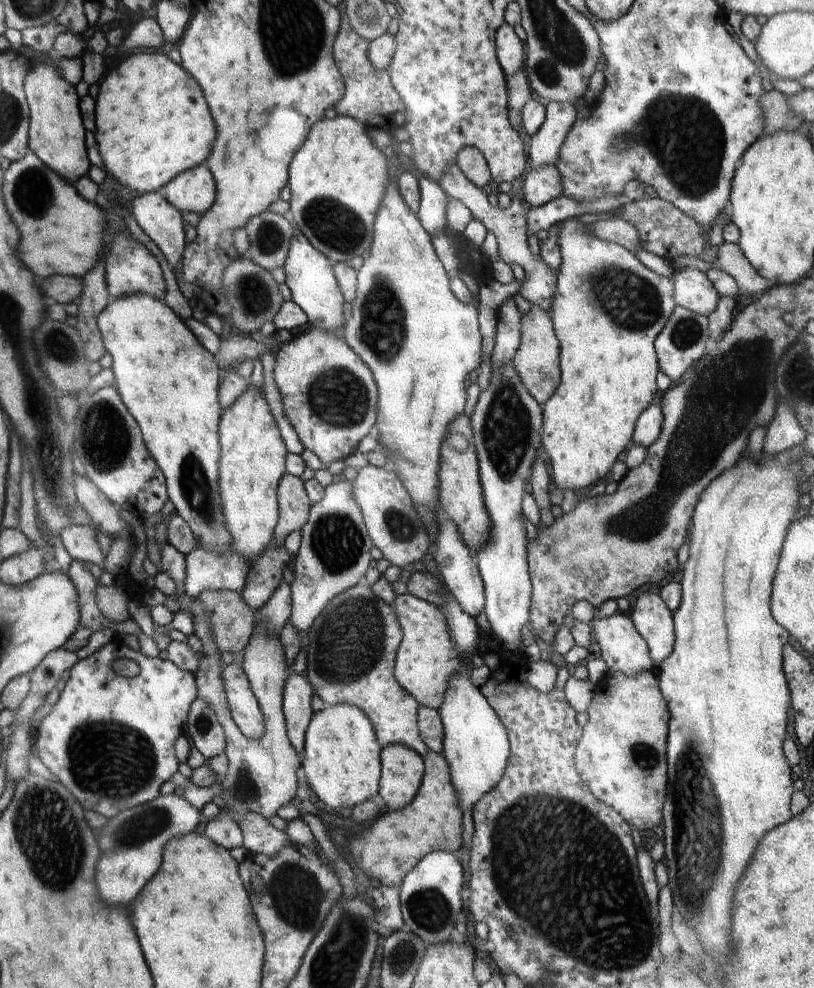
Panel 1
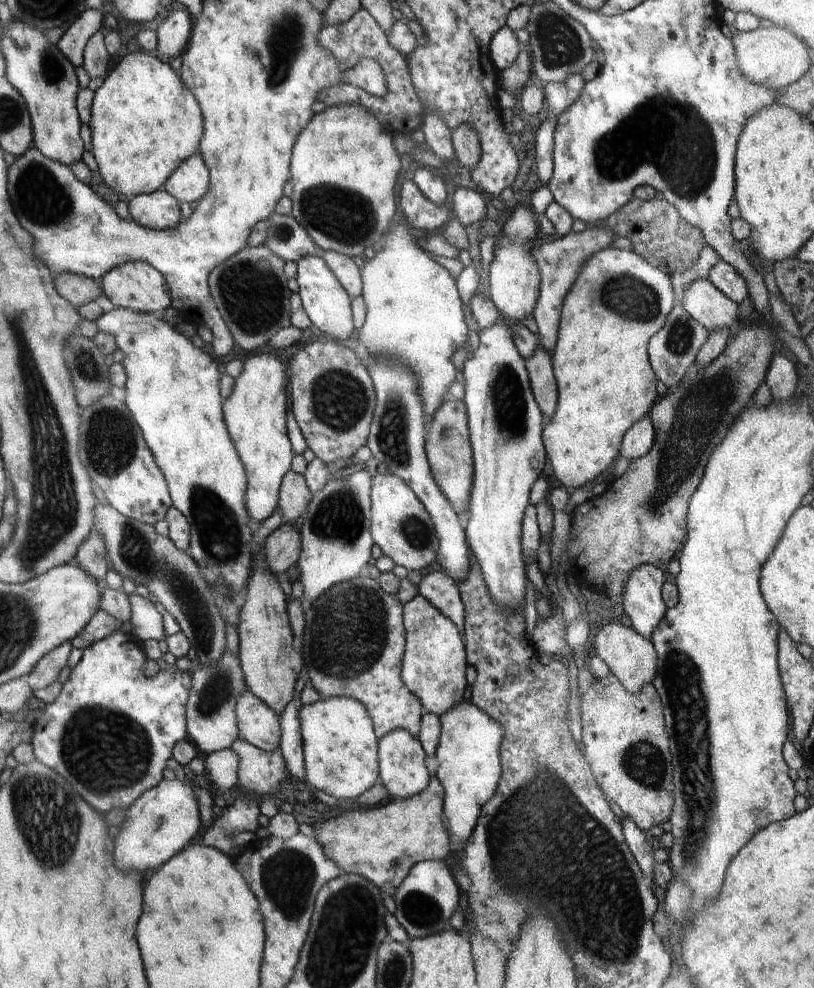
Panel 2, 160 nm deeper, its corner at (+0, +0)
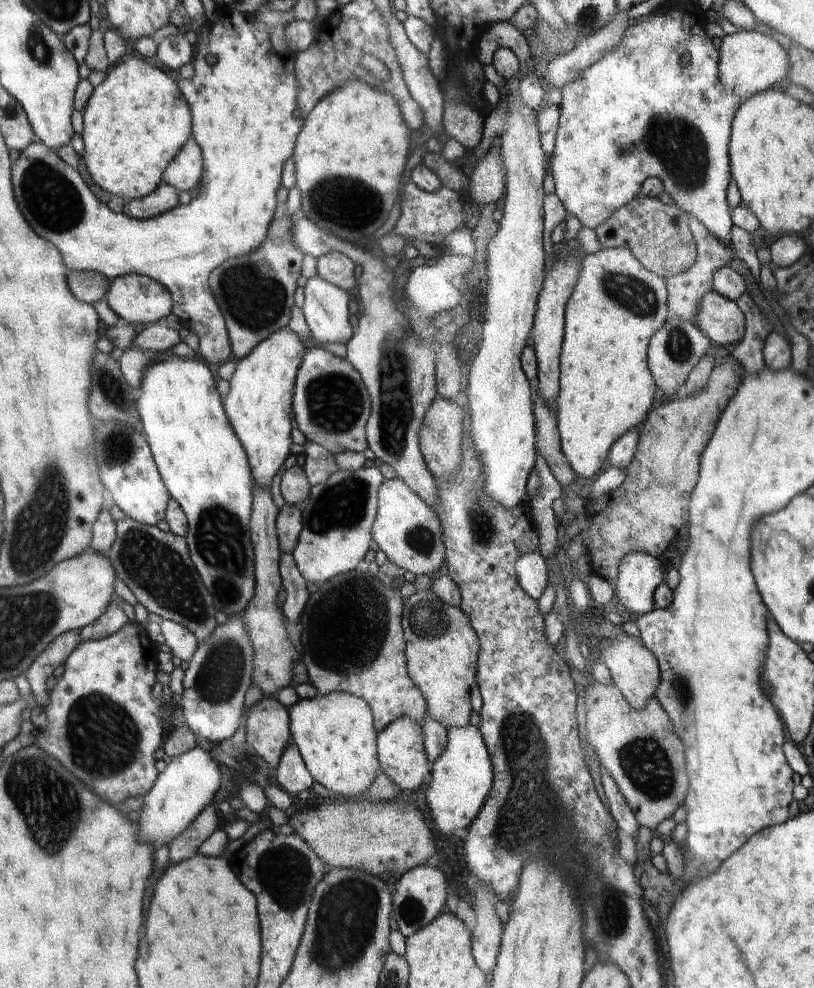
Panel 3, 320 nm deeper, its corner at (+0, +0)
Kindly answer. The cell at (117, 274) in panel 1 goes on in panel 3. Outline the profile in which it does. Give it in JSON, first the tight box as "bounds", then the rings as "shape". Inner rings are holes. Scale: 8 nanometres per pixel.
{"bounds":[104,273,173,324],"shape":[[[132,273],[111,280],[104,300],[127,324],[157,322],[173,311],[169,289],[153,278]]]}

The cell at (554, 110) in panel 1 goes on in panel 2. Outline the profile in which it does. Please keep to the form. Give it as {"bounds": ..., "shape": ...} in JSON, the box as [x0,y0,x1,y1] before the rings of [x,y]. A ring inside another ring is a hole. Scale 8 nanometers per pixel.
{"bounds":[545,73,585,120],"shape":[[[580,73],[569,74],[562,82],[549,82],[545,85],[545,97],[548,100],[549,115],[556,120],[579,96],[585,82]]]}

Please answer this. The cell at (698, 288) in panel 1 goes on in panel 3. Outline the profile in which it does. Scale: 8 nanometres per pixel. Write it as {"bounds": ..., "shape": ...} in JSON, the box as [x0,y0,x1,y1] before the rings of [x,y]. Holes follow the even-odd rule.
{"bounds":[695,290,746,347],"shape":[[[714,290],[702,297],[695,324],[714,347],[741,342],[746,331],[745,315],[741,307]]]}

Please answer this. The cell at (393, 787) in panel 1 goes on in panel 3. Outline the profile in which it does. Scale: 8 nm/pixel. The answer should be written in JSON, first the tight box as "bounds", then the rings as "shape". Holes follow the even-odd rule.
{"bounds":[378,717,430,795],"shape":[[[402,717],[390,723],[381,732],[378,739],[378,752],[382,772],[386,777],[395,782],[402,790],[404,795],[417,795],[420,786],[424,785],[424,776],[430,772],[430,764],[426,754],[425,746],[422,746],[422,721],[418,722],[410,717]]]}

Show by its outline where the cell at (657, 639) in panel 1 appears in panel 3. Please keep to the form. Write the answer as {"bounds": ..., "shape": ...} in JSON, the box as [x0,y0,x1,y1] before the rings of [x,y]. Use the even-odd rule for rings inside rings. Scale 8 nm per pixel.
{"bounds":[615,552,664,617],"shape":[[[631,552],[621,560],[615,589],[616,601],[627,608],[627,616],[640,617],[656,608],[654,595],[664,580],[658,558]]]}

